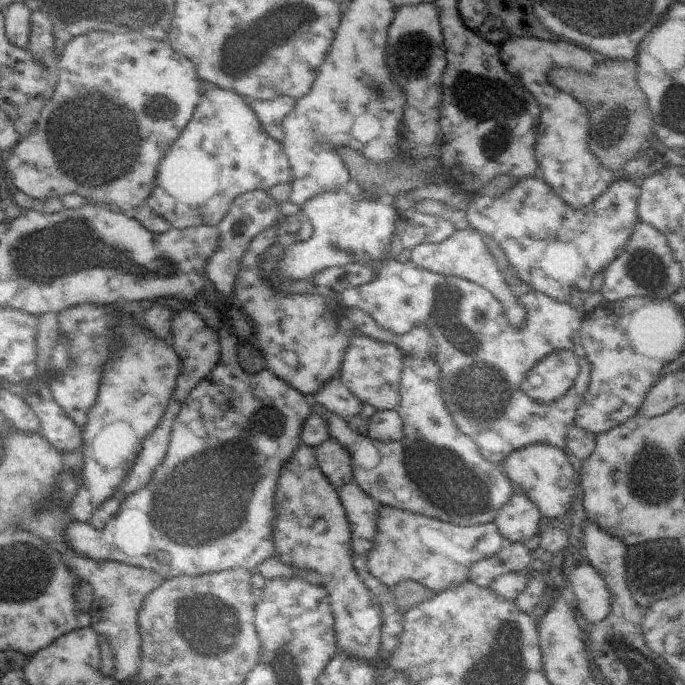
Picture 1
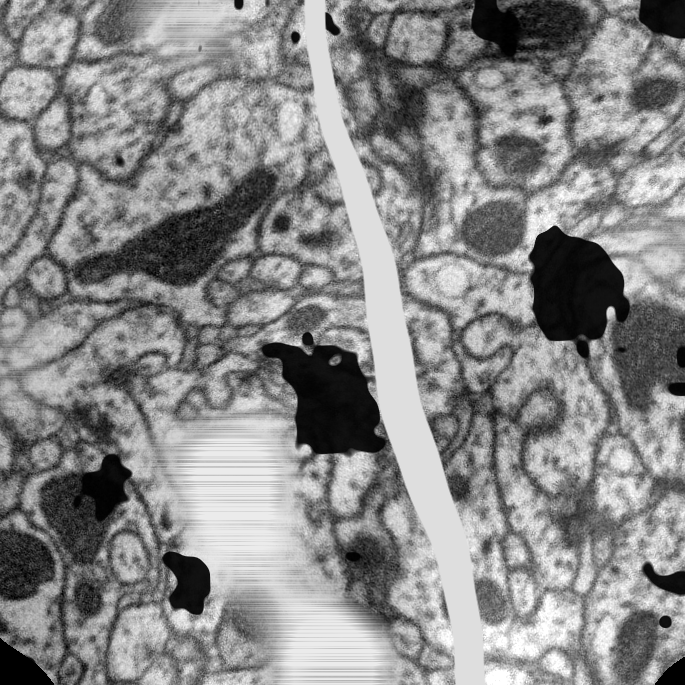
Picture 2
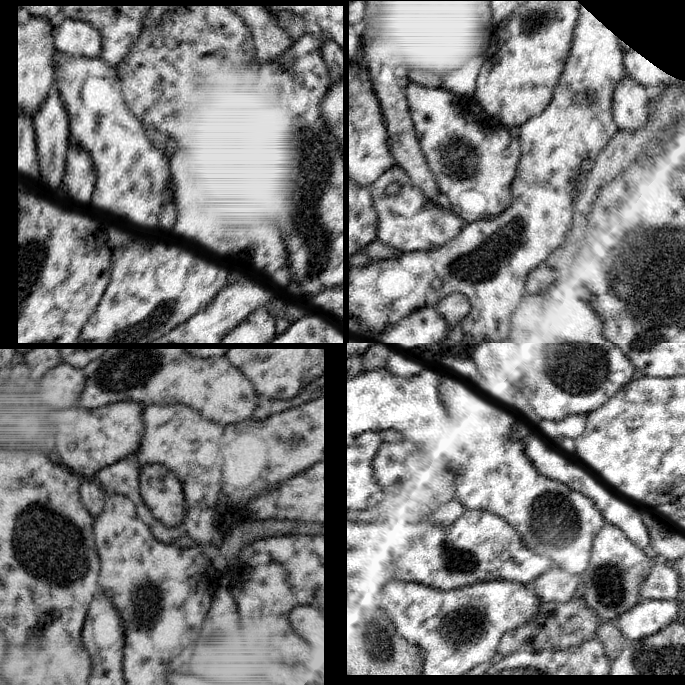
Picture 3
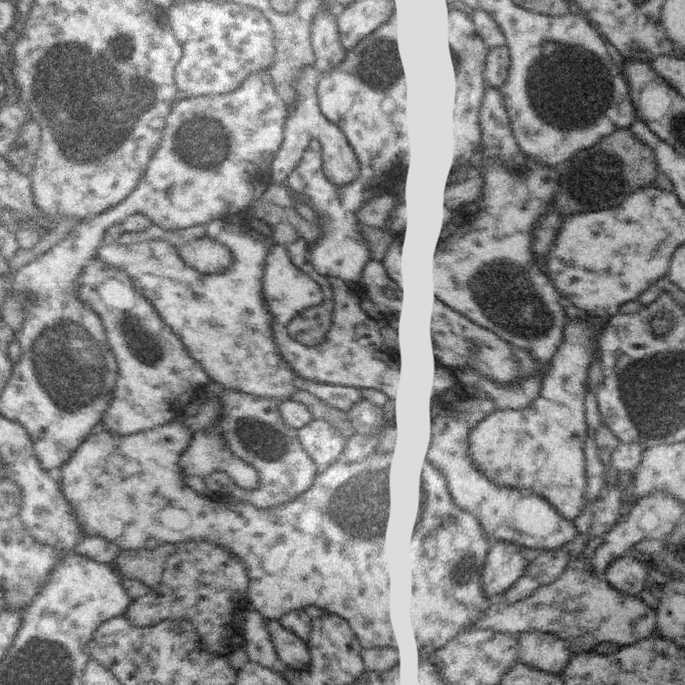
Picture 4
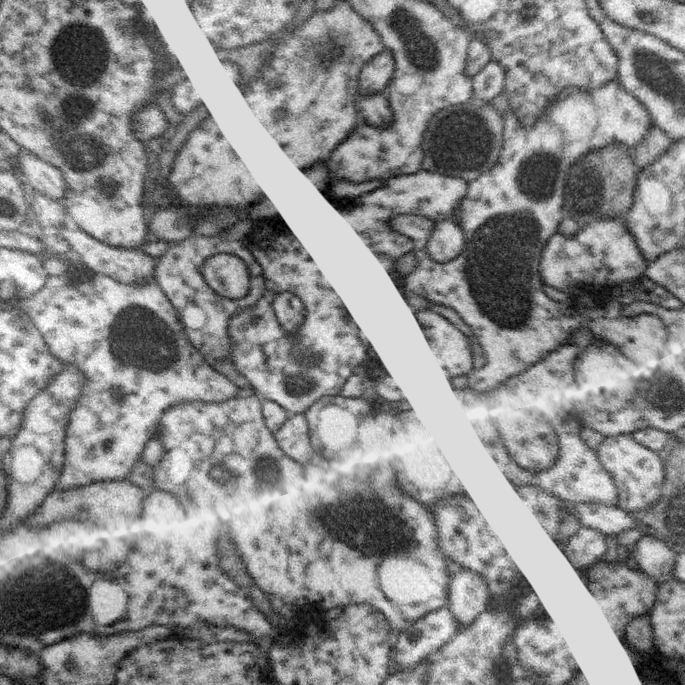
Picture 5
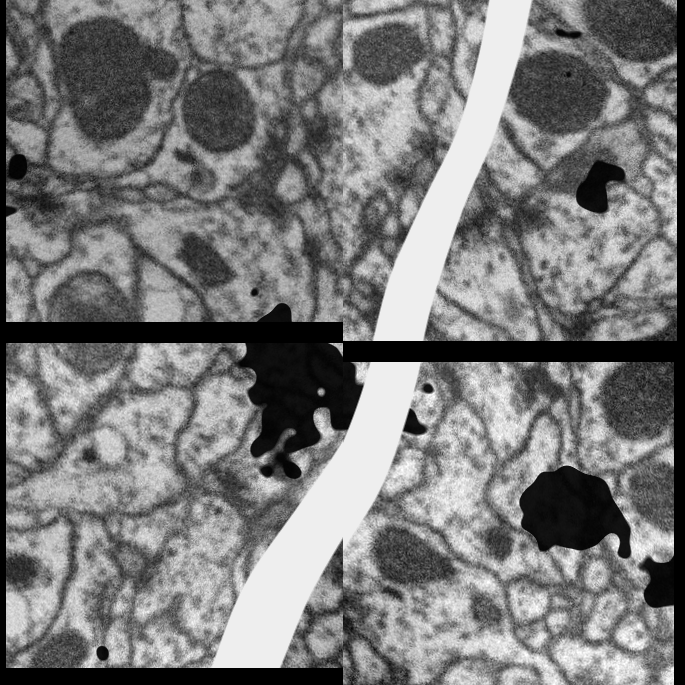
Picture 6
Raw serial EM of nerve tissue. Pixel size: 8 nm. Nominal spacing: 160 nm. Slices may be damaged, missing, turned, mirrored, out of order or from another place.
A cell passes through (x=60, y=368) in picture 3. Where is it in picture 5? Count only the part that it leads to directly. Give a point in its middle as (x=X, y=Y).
(x=468, y=595)

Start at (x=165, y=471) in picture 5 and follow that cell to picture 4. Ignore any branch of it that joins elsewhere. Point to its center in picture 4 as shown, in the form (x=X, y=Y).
(x=251, y=424)

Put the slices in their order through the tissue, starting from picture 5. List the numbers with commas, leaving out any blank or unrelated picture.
5, 2, 4, 6, 3, 1

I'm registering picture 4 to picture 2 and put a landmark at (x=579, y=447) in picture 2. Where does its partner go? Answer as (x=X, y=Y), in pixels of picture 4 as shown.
(x=220, y=110)

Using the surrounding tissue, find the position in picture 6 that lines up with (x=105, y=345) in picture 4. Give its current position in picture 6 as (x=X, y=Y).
(x=125, y=309)

